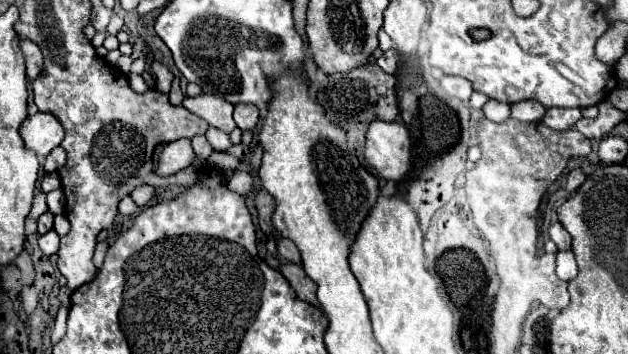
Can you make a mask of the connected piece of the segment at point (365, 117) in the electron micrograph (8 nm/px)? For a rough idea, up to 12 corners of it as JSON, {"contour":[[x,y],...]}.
{"contour":[[376,63],[326,77],[326,115],[362,149],[370,121],[398,119],[396,79]]}

